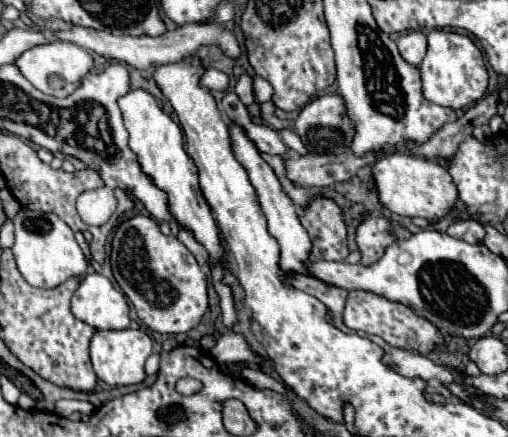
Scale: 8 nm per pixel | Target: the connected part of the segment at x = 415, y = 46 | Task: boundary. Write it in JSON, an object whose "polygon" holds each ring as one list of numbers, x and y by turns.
{"polygon":[[410,31,398,37,398,49,406,63,418,67,426,55,426,35,422,31]]}

